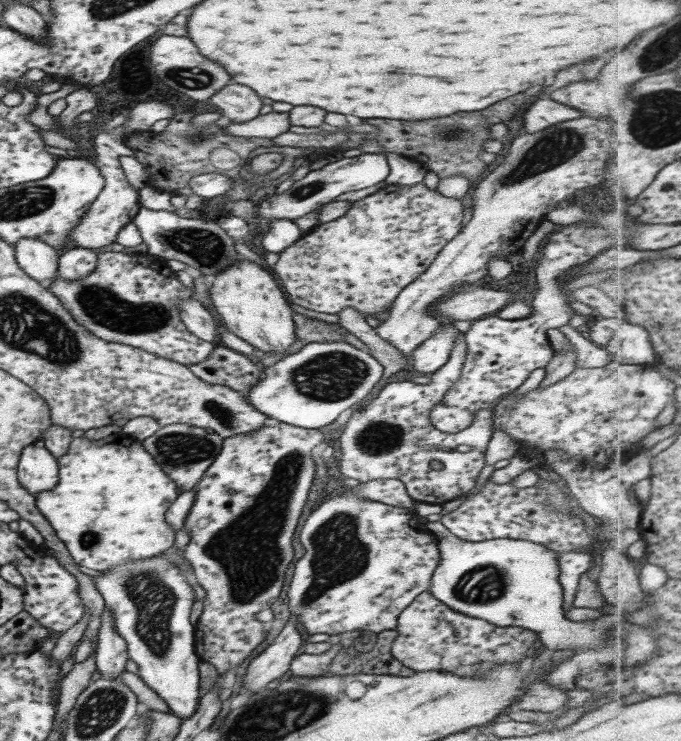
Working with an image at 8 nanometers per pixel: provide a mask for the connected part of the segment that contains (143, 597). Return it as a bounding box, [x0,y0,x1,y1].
[93,555,200,721]

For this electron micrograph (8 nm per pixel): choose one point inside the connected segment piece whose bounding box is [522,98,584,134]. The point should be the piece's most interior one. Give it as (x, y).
(544, 113)

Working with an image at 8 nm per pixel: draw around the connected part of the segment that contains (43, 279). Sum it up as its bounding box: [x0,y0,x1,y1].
[13,238,57,291]

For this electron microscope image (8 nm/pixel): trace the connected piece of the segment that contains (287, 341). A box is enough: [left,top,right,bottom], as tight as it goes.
[208,259,295,359]

